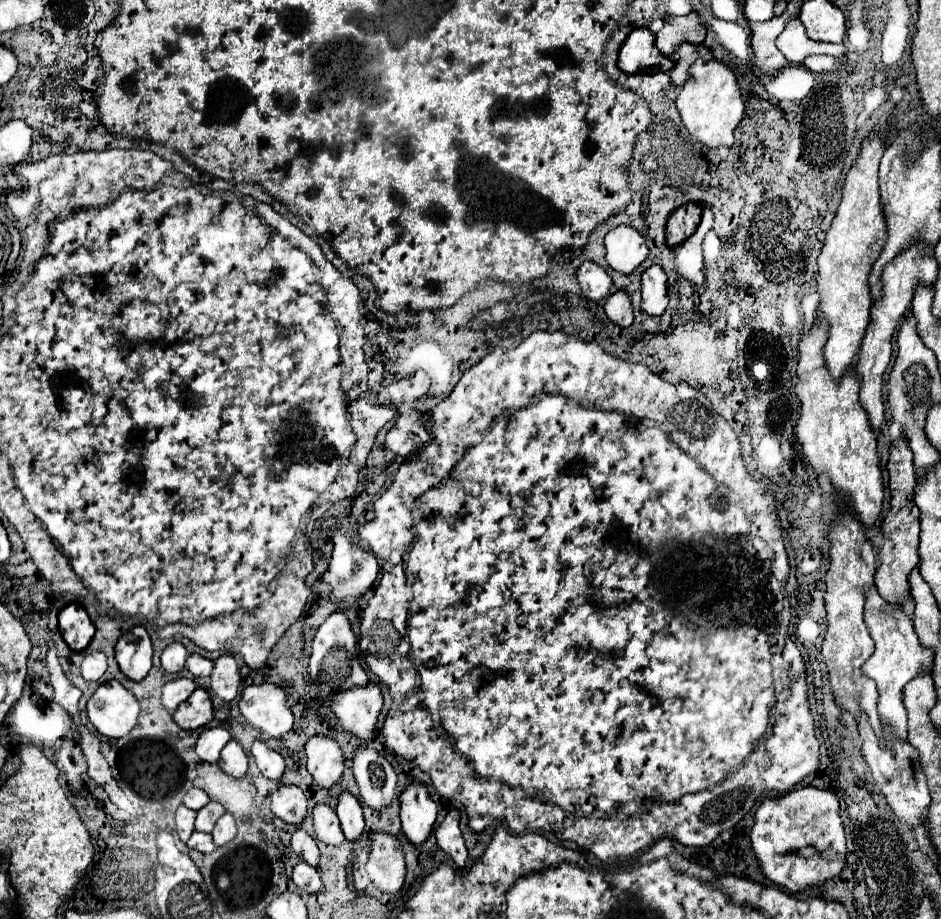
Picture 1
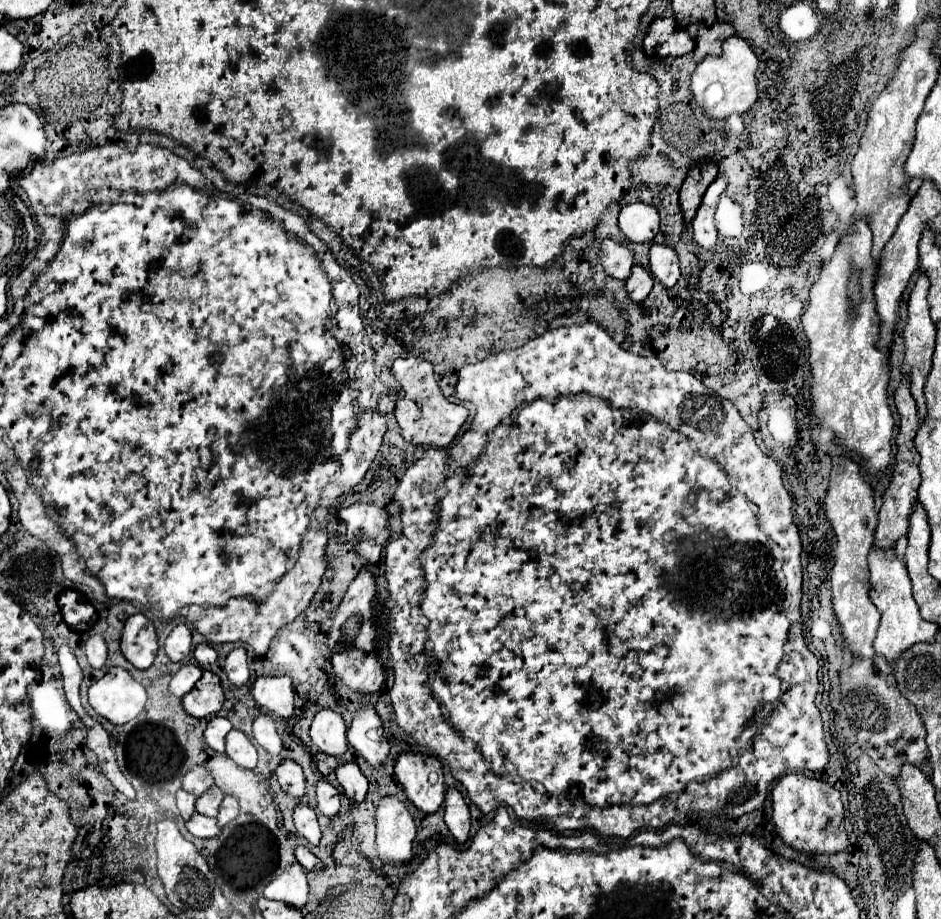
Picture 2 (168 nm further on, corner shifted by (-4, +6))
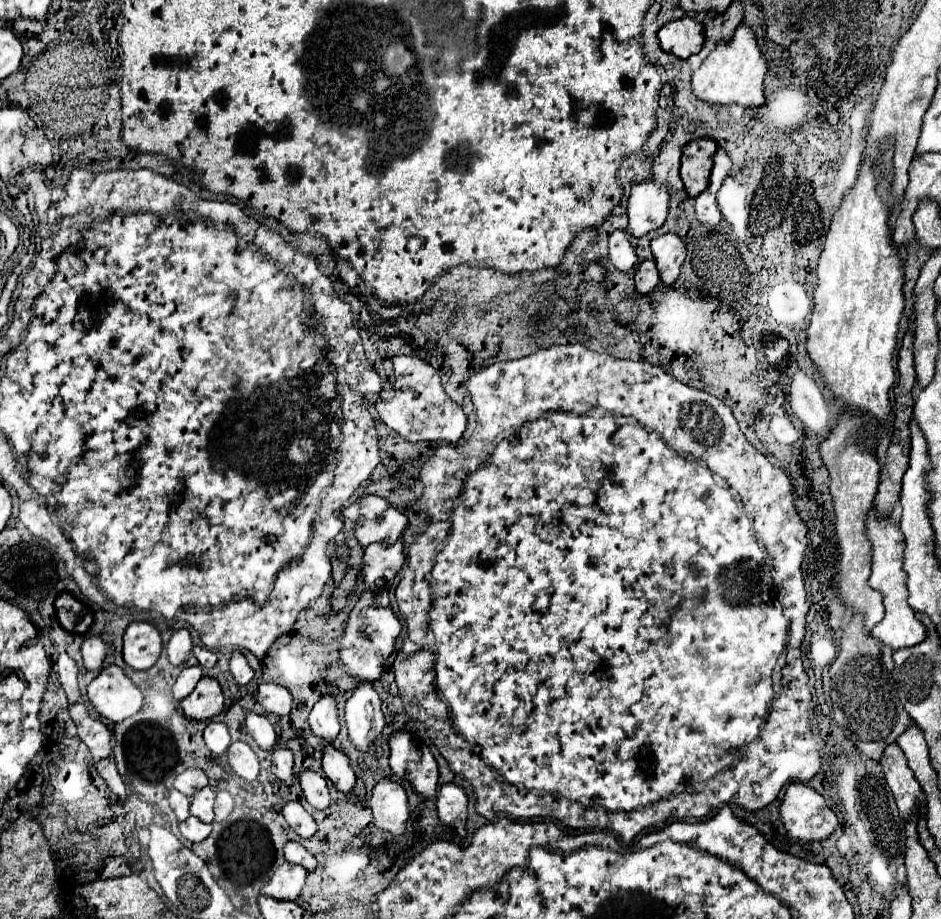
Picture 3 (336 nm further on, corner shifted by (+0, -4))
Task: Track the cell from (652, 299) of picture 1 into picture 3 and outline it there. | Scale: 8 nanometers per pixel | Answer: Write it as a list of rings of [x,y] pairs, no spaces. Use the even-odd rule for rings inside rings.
[[[668,232],[664,236],[654,238],[650,248],[652,248],[654,262],[658,266],[658,272],[660,272],[660,280],[666,286],[672,286],[680,276],[680,262],[686,256],[684,242],[676,234]]]

